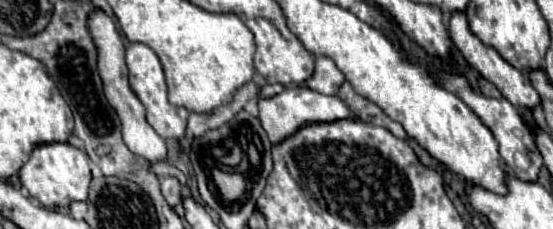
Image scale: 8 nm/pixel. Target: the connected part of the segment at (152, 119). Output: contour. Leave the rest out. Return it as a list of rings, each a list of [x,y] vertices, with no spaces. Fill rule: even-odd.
[[[128,44],[126,48],[126,66],[128,66],[128,78],[130,78],[130,88],[132,92],[138,96],[138,100],[144,104],[146,108],[146,120],[148,124],[162,136],[162,138],[182,138],[184,128],[186,128],[186,120],[188,120],[188,110],[174,106],[168,102],[166,98],[166,82],[164,82],[164,72],[162,72],[162,64],[156,56],[156,52],[146,46],[146,44]]]

